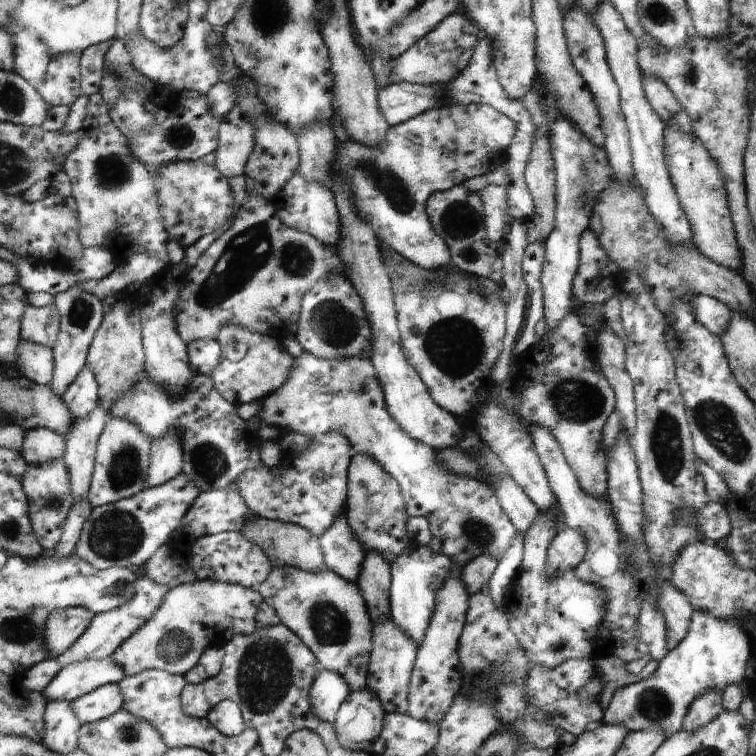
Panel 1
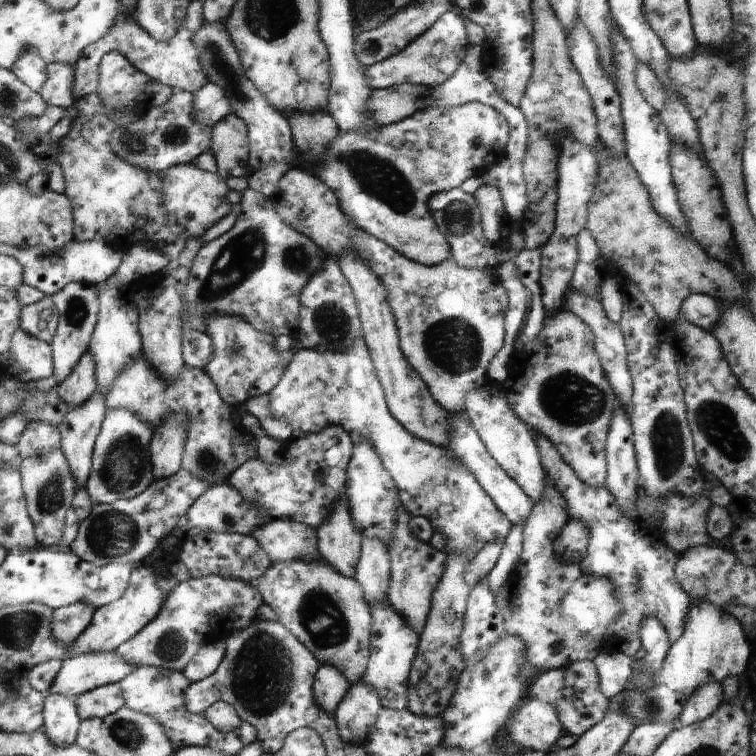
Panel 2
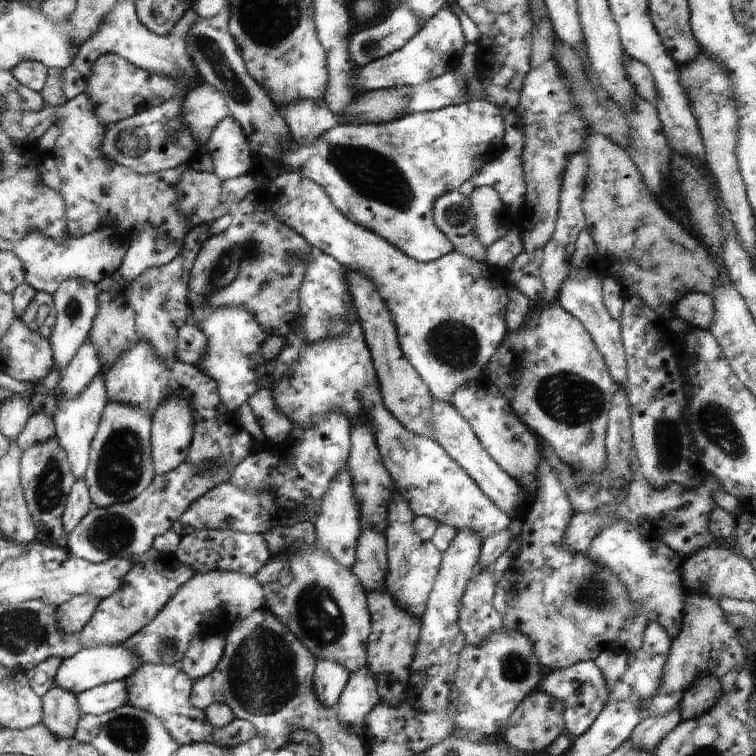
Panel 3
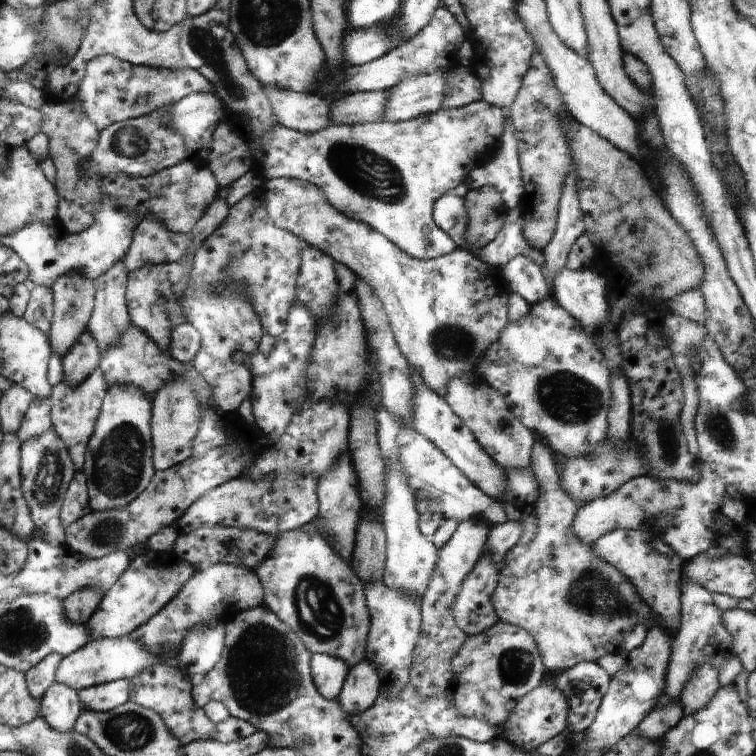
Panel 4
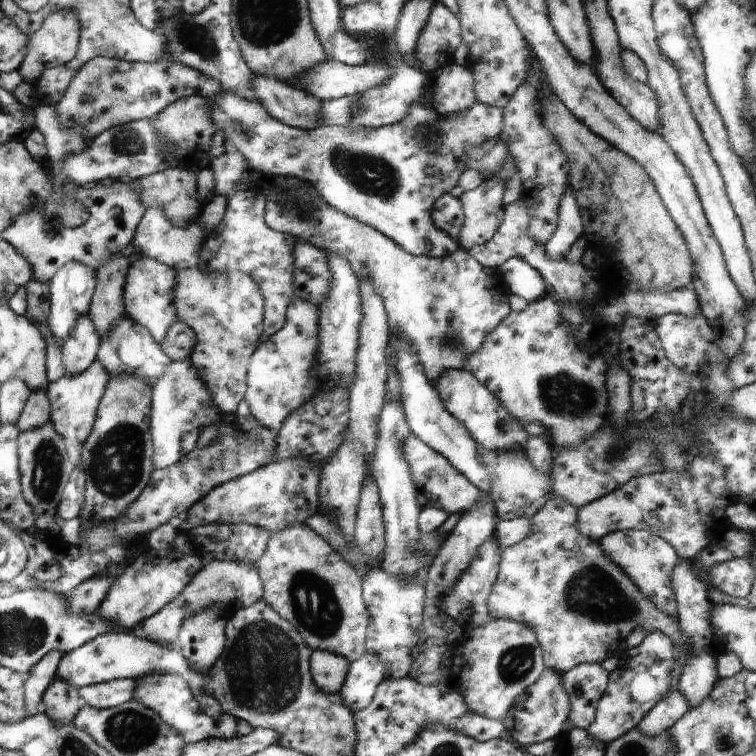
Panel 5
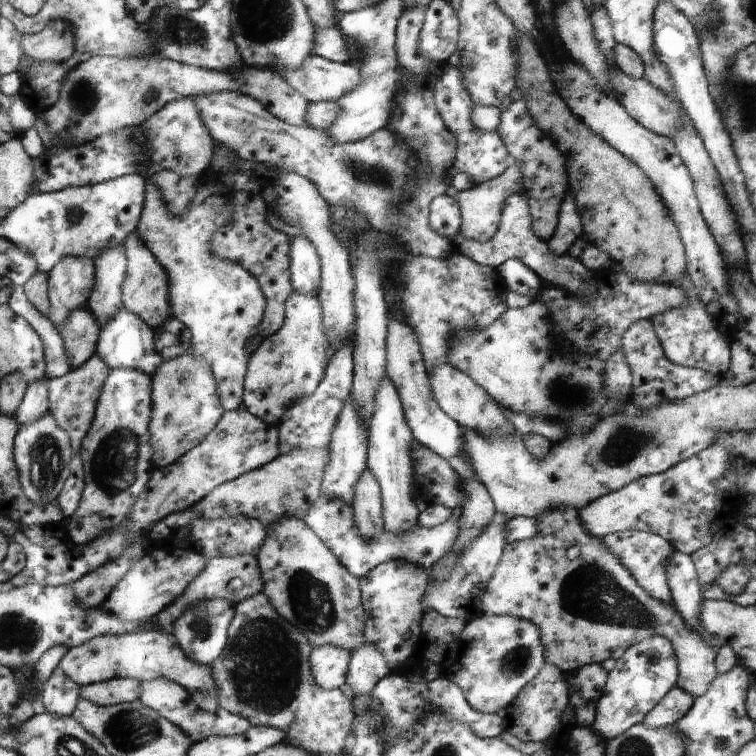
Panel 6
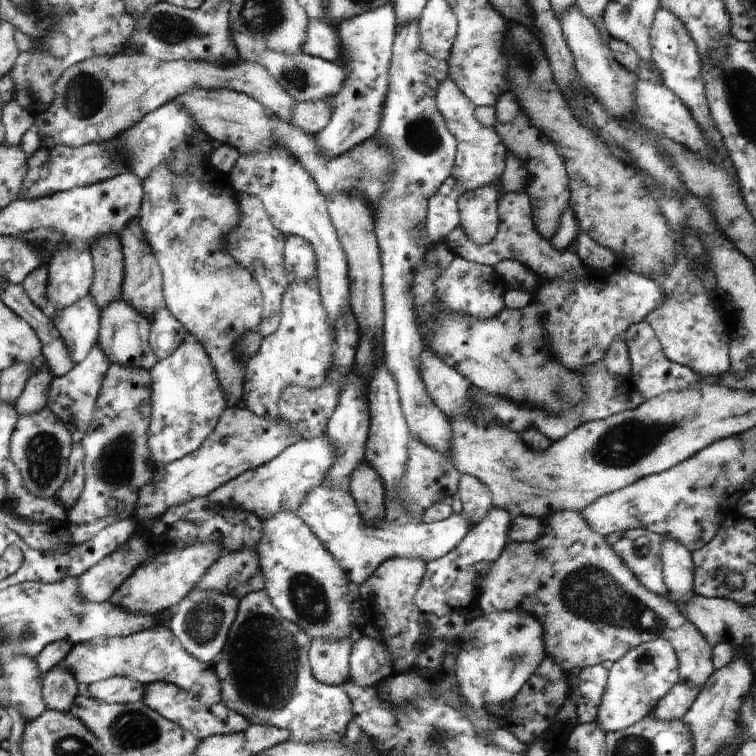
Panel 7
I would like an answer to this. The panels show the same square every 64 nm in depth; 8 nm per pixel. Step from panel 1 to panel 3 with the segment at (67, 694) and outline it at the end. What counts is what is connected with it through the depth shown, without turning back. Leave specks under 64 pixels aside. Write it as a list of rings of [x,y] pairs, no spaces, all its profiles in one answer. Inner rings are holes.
[[[123,644],[90,646],[90,648],[83,646],[77,655],[62,659],[55,677],[55,685],[76,695],[102,684],[129,679],[142,663],[141,657],[132,649],[125,648]]]

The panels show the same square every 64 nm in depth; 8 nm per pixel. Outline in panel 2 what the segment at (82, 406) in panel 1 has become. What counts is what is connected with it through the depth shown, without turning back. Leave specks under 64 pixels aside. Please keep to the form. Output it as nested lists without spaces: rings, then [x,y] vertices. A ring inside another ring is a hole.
[[[90,354],[82,356],[82,364],[70,374],[68,380],[64,380],[54,392],[70,406],[70,408],[76,408],[76,406],[84,406],[86,404],[86,398],[94,394],[94,390],[98,388],[96,386],[96,380],[94,380],[94,358]]]

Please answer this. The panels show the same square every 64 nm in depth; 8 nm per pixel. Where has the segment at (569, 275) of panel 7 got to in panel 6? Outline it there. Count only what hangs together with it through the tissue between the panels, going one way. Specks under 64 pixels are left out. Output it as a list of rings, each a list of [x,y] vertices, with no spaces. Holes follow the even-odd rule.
[[[512,193],[504,201],[501,210],[501,223],[493,238],[486,242],[478,242],[471,238],[464,238],[459,233],[452,239],[456,252],[469,256],[473,261],[481,265],[496,268],[508,259],[521,260],[528,268],[531,268],[550,287],[556,287],[576,293],[580,288],[587,287],[590,282],[591,272],[578,258],[569,254],[558,256],[550,250],[546,241],[538,238],[532,229],[532,212],[530,212],[528,198],[520,193]]]

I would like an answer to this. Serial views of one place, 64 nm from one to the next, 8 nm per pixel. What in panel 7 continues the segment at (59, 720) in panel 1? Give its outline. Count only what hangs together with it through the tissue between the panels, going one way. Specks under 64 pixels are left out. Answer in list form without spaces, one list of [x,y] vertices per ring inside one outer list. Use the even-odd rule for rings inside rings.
[[[58,666],[44,674],[43,696],[48,710],[68,713],[79,693],[78,683],[69,670]]]

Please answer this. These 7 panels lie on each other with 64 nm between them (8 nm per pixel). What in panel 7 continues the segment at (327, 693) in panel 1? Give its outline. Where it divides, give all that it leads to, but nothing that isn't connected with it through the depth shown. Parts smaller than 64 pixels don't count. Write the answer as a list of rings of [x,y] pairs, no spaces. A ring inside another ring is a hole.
[[[312,639],[309,647],[309,663],[313,675],[327,685],[348,681],[350,666],[348,658],[353,652],[352,640]]]

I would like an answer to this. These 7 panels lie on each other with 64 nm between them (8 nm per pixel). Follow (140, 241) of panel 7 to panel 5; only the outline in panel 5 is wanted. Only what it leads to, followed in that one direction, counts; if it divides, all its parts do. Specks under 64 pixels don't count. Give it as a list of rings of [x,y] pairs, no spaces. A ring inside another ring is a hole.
[[[152,258],[130,260],[128,278],[125,280],[125,314],[140,322],[152,333],[160,344],[168,335],[169,328],[180,321],[177,315],[176,292],[178,284],[177,268]]]

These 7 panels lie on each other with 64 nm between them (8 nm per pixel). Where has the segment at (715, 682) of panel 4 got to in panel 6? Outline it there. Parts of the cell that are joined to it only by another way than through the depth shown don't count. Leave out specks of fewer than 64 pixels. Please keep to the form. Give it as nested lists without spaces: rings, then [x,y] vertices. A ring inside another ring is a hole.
[[[552,508],[536,520],[538,532],[532,539],[506,545],[497,570],[482,595],[482,612],[486,615],[508,615],[532,621],[540,631],[546,661],[566,675],[587,664],[602,664],[608,659],[618,660],[629,650],[630,645],[651,636],[665,636],[672,641],[677,655],[680,674],[677,676],[676,686],[692,694],[695,699],[706,694],[718,675],[715,667],[716,648],[706,643],[698,630],[691,629],[676,608],[651,597],[637,583],[629,569],[609,551],[603,538],[595,537],[586,530],[578,509]],[[572,546],[580,546],[581,554],[570,560],[566,550]]]

